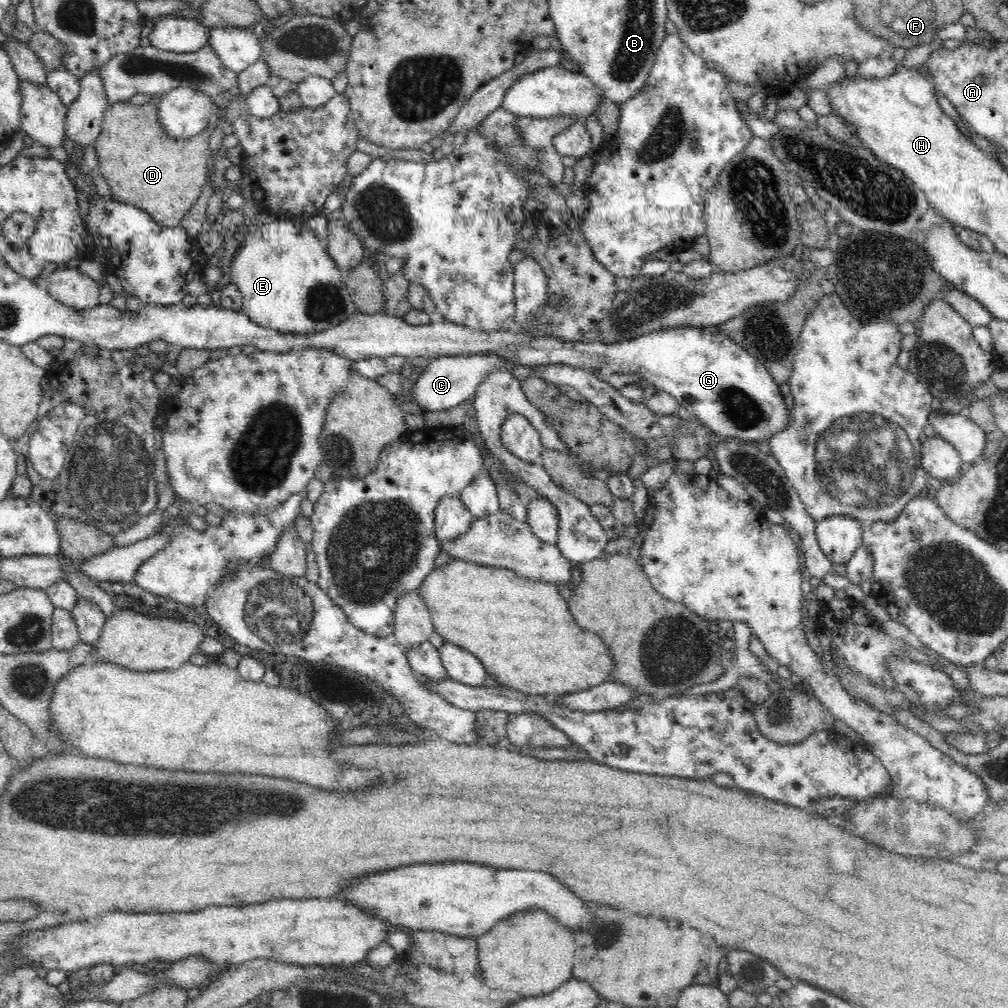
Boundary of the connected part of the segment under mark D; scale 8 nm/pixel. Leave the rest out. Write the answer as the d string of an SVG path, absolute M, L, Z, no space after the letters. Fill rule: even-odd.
M118 102L106 110L102 130L94 144L98 173L106 179L113 197L140 207L160 226L178 226L205 187L210 176L210 128L192 138L168 136L158 121L158 106Z

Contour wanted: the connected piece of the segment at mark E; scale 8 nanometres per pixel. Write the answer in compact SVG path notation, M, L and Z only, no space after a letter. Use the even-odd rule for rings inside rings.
M263 217L242 240L243 247L227 268L231 272L231 282L242 295L241 311L256 325L282 334L312 334L337 326L358 312L334 259L303 220Z

